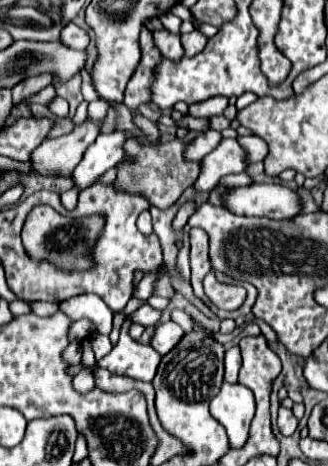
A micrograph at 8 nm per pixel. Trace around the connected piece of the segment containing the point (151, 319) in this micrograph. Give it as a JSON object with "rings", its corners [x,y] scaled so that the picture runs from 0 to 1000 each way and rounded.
{"rings":[[[445,648],[421,661],[421,665],[409,665],[402,670],[402,678],[390,678],[402,691],[415,691],[415,695],[433,695],[433,700],[476,700],[482,695],[482,687],[488,687],[488,665],[470,665],[470,661],[457,661]]]}

